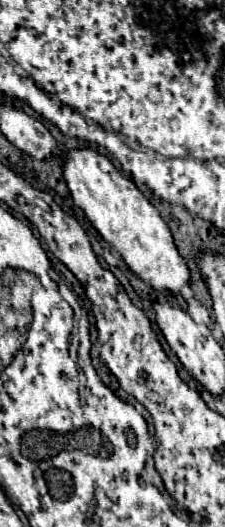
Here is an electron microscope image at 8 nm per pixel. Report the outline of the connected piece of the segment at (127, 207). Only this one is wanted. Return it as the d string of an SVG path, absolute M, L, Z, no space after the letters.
M89 147L67 151L63 177L73 203L83 209L99 235L121 253L123 261L135 275L139 275L153 289L167 289L171 293L179 293L181 287L189 283L187 263L177 253L167 223L161 219L155 205L151 205L149 199L137 189L137 185L105 155Z

